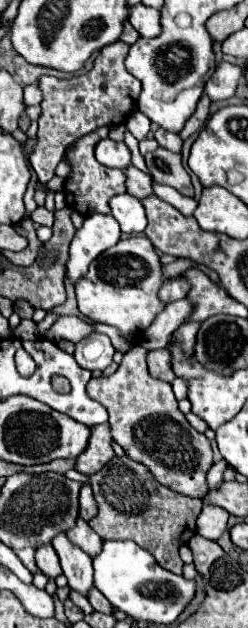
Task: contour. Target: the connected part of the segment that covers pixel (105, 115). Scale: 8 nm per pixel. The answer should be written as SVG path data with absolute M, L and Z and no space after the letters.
M124 42L108 44L94 60L92 70L82 76L70 80L42 76L38 80L44 100L40 104L42 116L38 120L38 142L30 154L30 164L36 170L40 184L46 184L54 176L52 170L62 160L68 144L74 144L78 138L100 126L118 126L134 110L142 84L124 68L128 48L130 46Z

